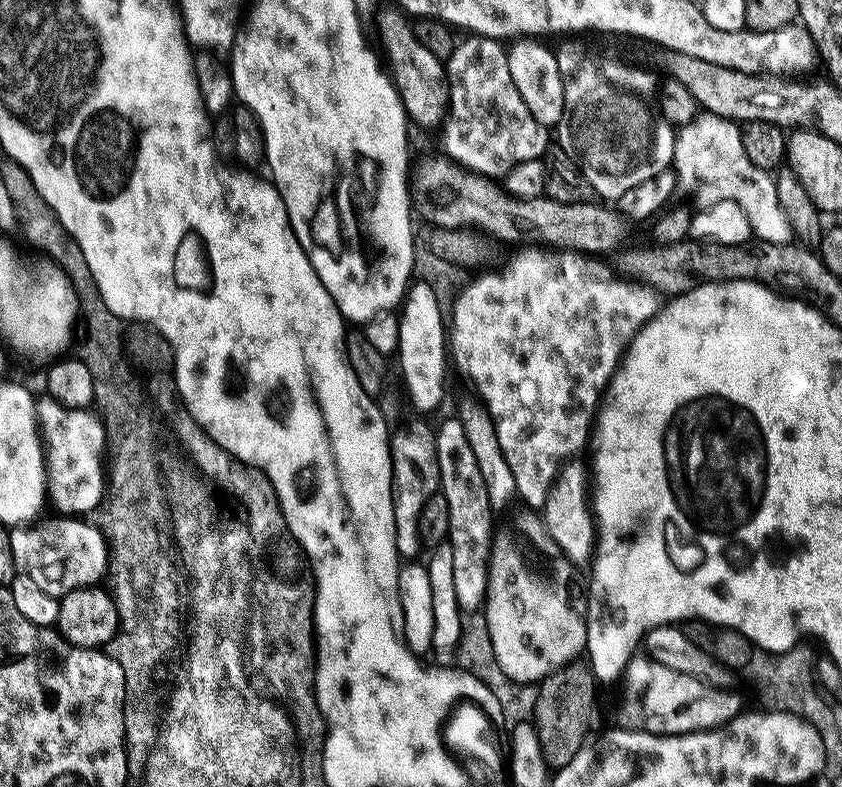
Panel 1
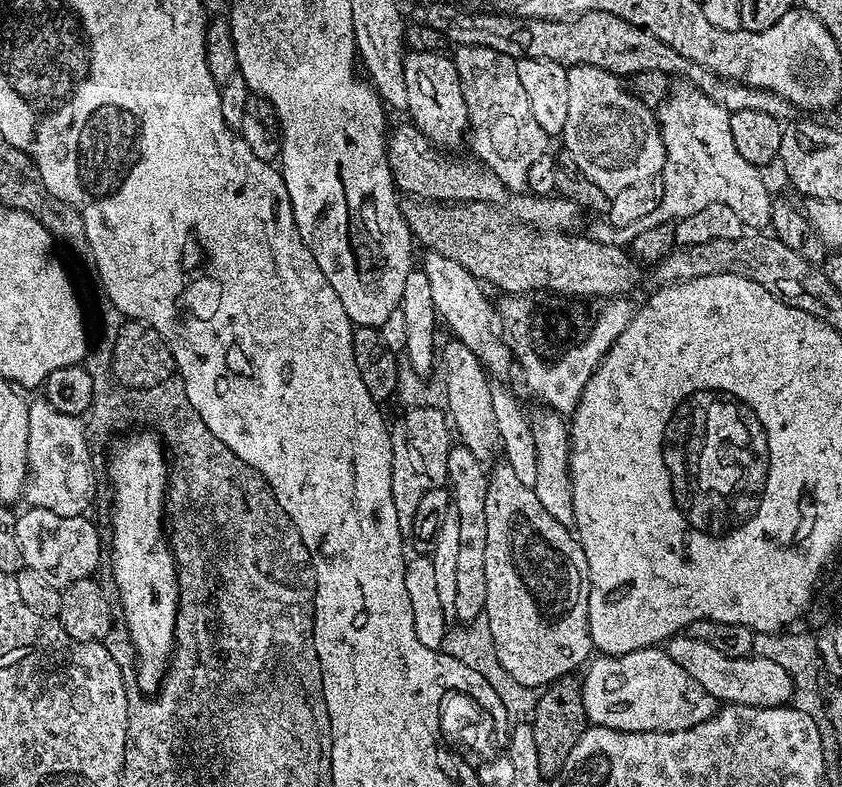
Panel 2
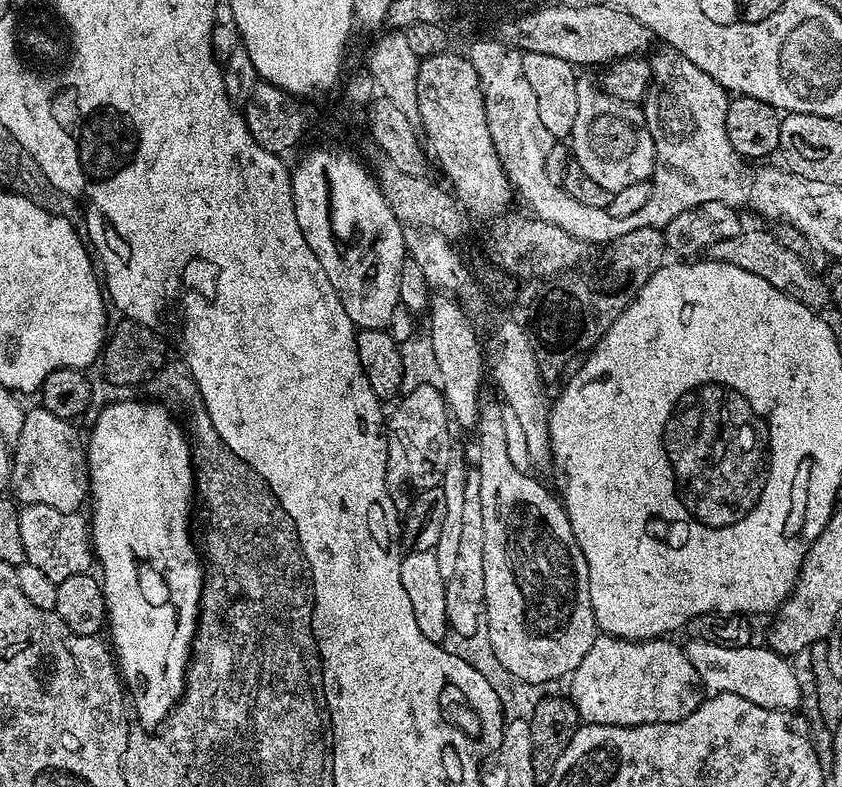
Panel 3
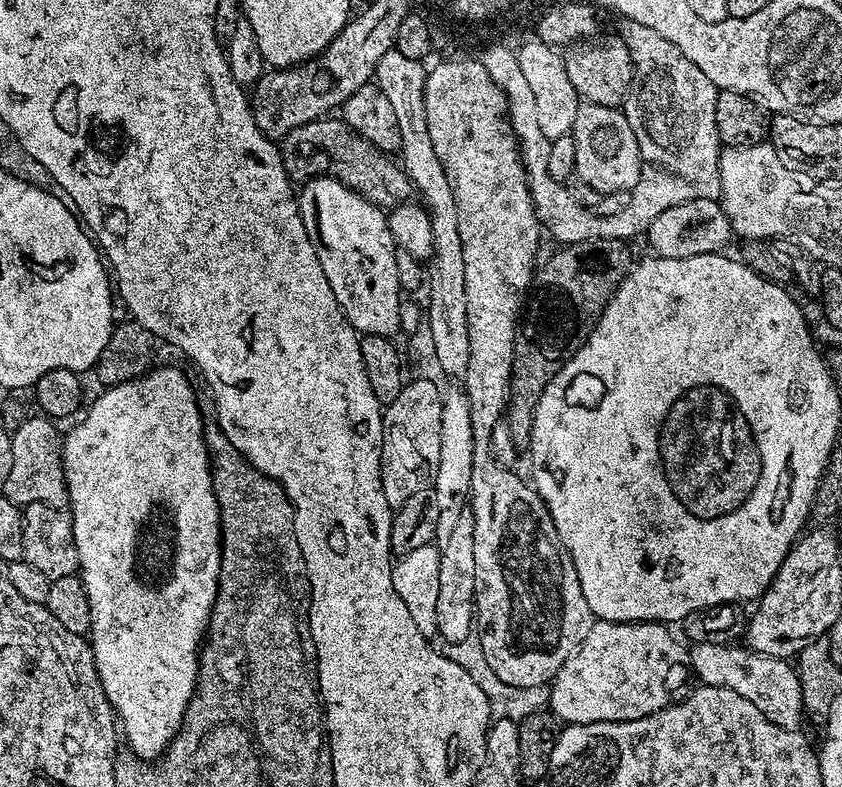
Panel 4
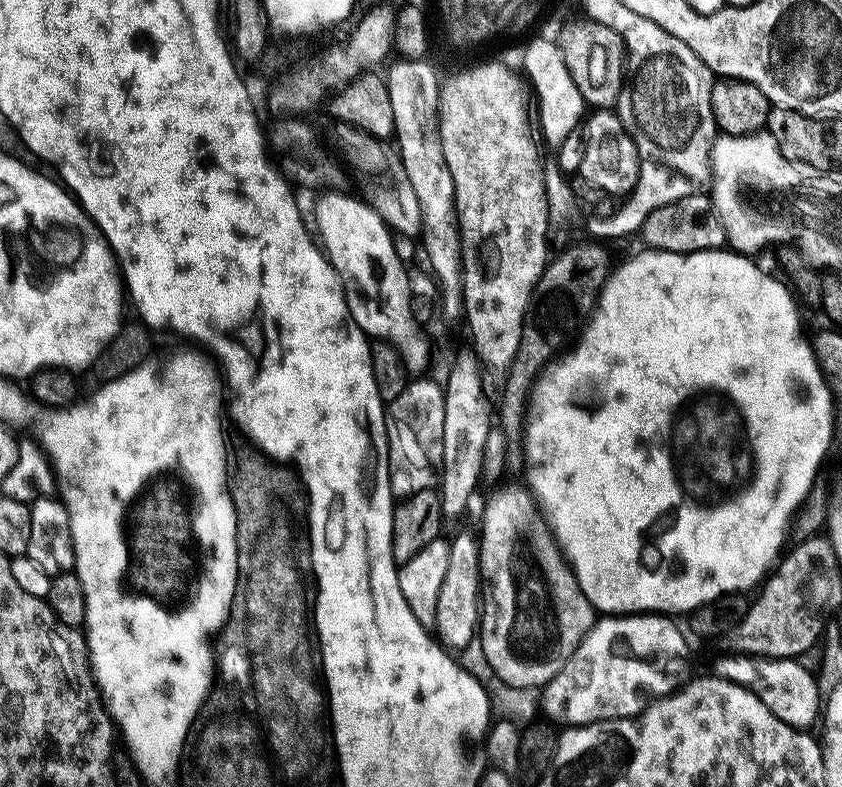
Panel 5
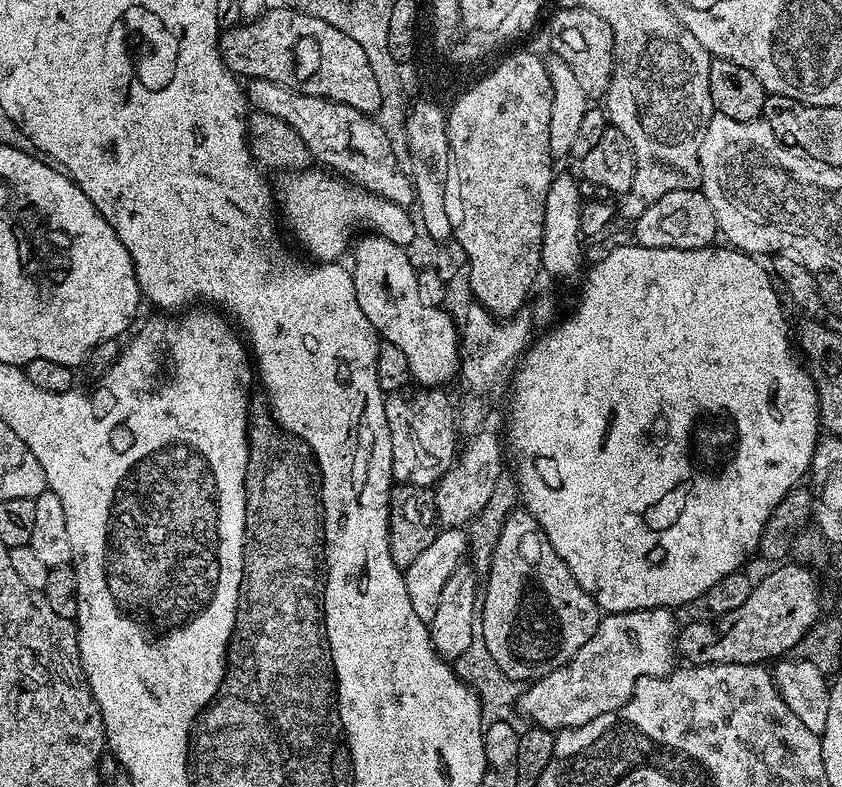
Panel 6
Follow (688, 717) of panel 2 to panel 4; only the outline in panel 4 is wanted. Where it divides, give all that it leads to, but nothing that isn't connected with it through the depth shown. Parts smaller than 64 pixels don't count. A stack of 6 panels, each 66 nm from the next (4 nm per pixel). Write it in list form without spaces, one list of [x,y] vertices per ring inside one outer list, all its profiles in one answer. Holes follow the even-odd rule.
[[[642,614],[639,616],[628,616],[625,618],[600,618],[597,619],[596,625],[590,630],[590,634],[586,636],[583,642],[578,646],[578,650],[574,650],[574,654],[570,658],[570,662],[566,662],[566,666],[562,666],[562,670],[558,670],[558,674],[549,684],[544,685],[542,689],[542,710],[544,714],[548,714],[549,719],[554,718],[561,720],[564,726],[583,726],[585,724],[597,724],[603,720],[630,720],[640,715],[645,708],[649,707],[657,698],[667,698],[673,693],[680,694],[689,687],[688,679],[693,679],[692,657],[689,649],[684,648],[685,641],[682,639],[682,628],[675,619],[669,618],[664,614]]]

